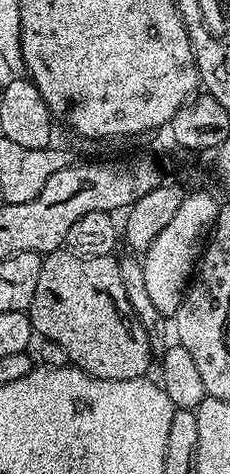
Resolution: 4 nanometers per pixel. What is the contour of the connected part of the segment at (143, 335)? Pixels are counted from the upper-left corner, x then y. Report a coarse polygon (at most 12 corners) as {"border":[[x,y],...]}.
{"border":[[43,255],[33,331],[101,382],[153,365],[119,261]]}

